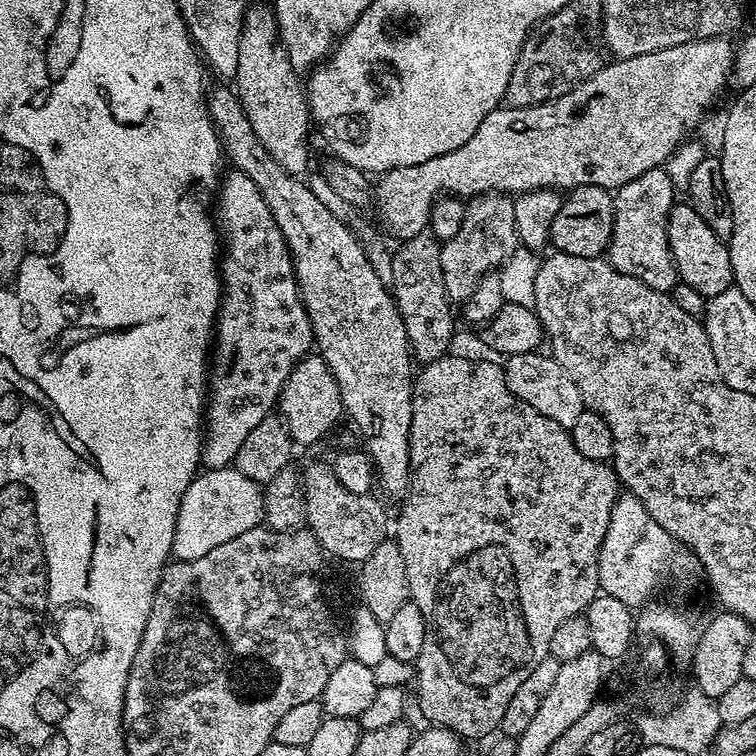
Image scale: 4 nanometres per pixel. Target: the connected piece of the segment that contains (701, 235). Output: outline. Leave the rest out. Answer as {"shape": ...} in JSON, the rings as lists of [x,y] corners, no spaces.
{"shape":[[[677,202],[672,205],[670,218],[668,219],[668,241],[670,242],[670,254],[676,263],[677,277],[683,283],[694,286],[694,290],[698,290],[698,294],[709,298],[721,294],[727,288],[733,287],[732,263],[730,262],[727,243],[720,240],[718,234],[714,234],[714,230],[710,230],[710,226],[706,226],[706,222],[702,222],[701,216],[698,215],[698,210],[694,210],[691,204]]]}

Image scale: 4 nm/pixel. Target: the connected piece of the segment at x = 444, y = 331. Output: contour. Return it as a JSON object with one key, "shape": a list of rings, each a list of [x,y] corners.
{"shape":[[[421,234],[403,241],[399,247],[392,252],[393,280],[390,291],[404,319],[412,355],[421,365],[426,365],[449,355],[451,348],[448,347],[456,332],[456,324],[452,321],[453,305],[442,278],[440,244],[431,235]]]}

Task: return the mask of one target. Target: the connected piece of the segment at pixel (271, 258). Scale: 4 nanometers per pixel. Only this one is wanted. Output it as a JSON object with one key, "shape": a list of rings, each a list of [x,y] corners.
{"shape":[[[235,170],[229,173],[221,179],[214,204],[214,220],[222,233],[222,259],[218,264],[222,295],[214,329],[214,347],[210,352],[206,411],[202,421],[202,464],[205,469],[227,468],[235,461],[250,430],[273,415],[291,371],[314,348],[310,318],[300,297],[300,287],[296,285],[292,255],[282,238],[282,230],[278,230],[278,222],[274,222],[266,198],[262,198],[251,178]]]}

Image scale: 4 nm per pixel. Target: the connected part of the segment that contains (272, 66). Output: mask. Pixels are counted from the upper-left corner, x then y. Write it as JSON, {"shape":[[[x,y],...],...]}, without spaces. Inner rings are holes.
{"shape":[[[249,3],[244,9],[244,25],[238,38],[238,70],[234,77],[235,99],[240,101],[258,142],[291,176],[303,177],[308,166],[308,128],[310,113],[302,76],[294,70],[280,41],[280,29],[276,26],[276,13],[264,4]]]}

